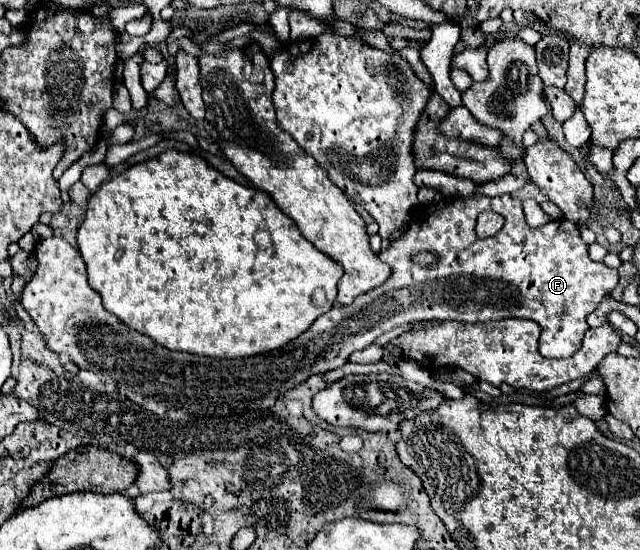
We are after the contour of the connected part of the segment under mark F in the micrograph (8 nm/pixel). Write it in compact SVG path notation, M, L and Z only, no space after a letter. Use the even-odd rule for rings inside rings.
M501 195L501 197L477 197L477 199L441 199L433 205L419 205L419 209L413 213L411 217L411 225L409 229L405 231L405 235L397 241L391 243L391 249L385 251L385 253L379 253L379 257L393 269L393 275L377 289L365 293L365 295L359 295L351 305L347 307L341 307L341 305L333 305L331 311L327 311L325 315L321 315L303 335L299 335L297 339L289 341L287 345L283 345L281 349L275 349L271 353L263 353L263 355L255 355L255 357L247 357L247 359L213 359L213 357L199 357L199 355L191 355L191 353L179 353L179 351L167 351L167 349L159 349L155 345L155 341L151 341L147 335L141 335L133 329L129 329L125 323L121 323L115 315L111 315L109 311L103 309L101 305L101 297L87 285L87 273L85 273L85 261L81 257L81 253L69 245L65 239L61 237L51 237L51 239L45 239L45 241L39 241L35 245L35 251L33 251L35 259L37 259L37 269L33 271L33 277L31 281L27 283L25 291L23 291L23 299L21 299L21 305L23 309L31 315L31 319L35 321L35 325L39 327L39 333L43 335L45 339L45 345L47 349L51 349L53 353L57 355L69 355L71 361L79 367L79 369L89 369L93 373L97 373L101 377L101 381L105 385L115 385L119 391L127 391L127 399L131 399L133 403L137 401L139 407L163 417L163 419L171 419L171 421L195 421L199 417L227 417L231 413L247 413L247 411L261 411L261 409L271 409L277 401L277 397L281 397L287 389L291 387L297 387L299 383L303 383L305 379L309 379L311 375L323 375L331 369L337 369L341 365L347 363L349 355L353 351L361 351L365 347L369 347L379 335L387 333L387 331L393 331L395 327L399 325L407 325L407 323L423 323L423 321L431 321L431 319L437 319L437 321L467 321L467 323L479 323L479 321L491 321L491 319L509 319L509 317L521 317L521 319L533 319L541 325L543 333L541 333L541 343L545 343L545 349L541 349L541 353L545 357L571 357L579 347L581 347L581 341L583 341L583 335L585 331L589 329L587 325L587 315L593 313L601 299L611 293L617 283L619 283L619 273L617 269L609 269L607 265L603 263L595 263L591 261L589 257L589 245L581 239L581 231L579 231L579 225L575 225L573 221L567 221L567 219L561 219L561 221L549 221L541 227L529 227L527 221L525 221L525 213L523 213L523 205L521 205L521 199L517 197L511 197L511 195ZM483 211L495 211L499 213L503 219L505 219L505 225L503 229L493 235L493 237L487 237L487 239L479 239L477 233L475 233L475 223L477 223L477 217L479 213ZM419 253L431 253L437 261L433 261L429 267L419 267L415 261L413 261L413 255L419 255Z

